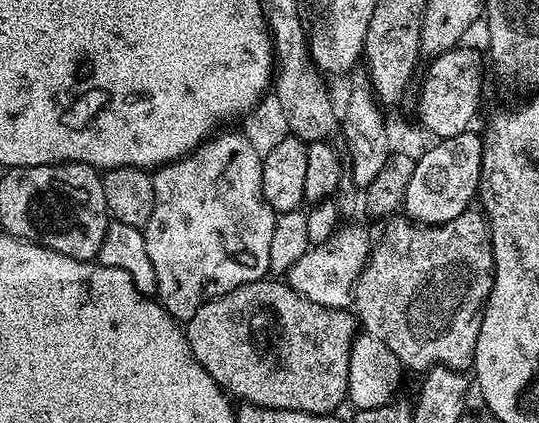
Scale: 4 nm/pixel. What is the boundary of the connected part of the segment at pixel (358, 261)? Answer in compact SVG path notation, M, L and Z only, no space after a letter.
M361 225L340 227L325 242L309 247L300 261L286 272L286 283L305 298L309 298L309 302L317 302L326 308L350 309L355 283L367 264L372 247L372 241L367 241L367 232Z

